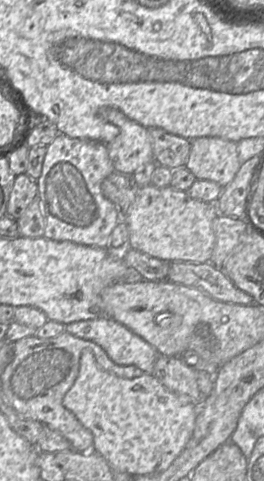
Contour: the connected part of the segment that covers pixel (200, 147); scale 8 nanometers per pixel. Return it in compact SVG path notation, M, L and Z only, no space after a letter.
M219 137L193 139L184 167L197 179L226 187L241 166L237 143Z

